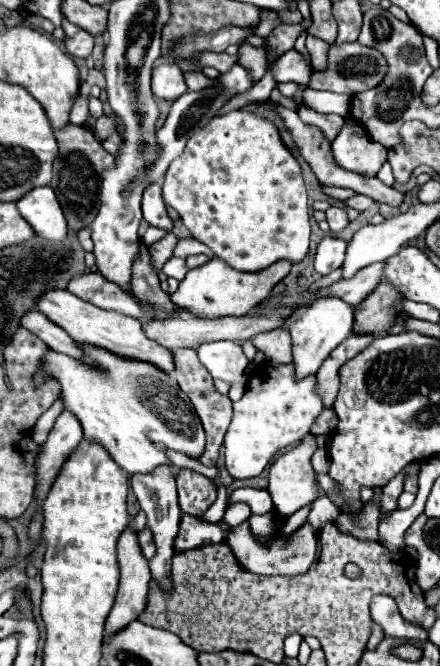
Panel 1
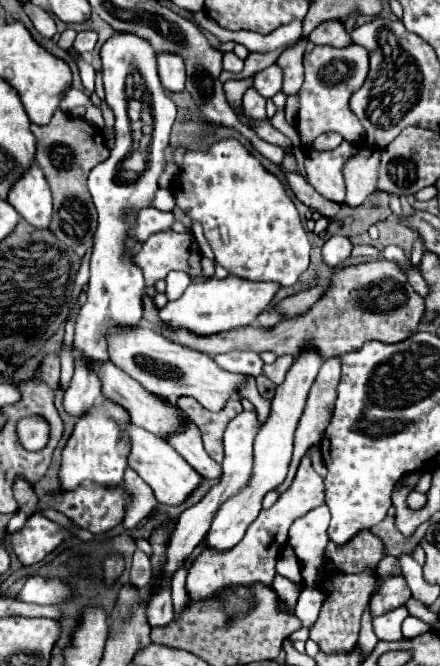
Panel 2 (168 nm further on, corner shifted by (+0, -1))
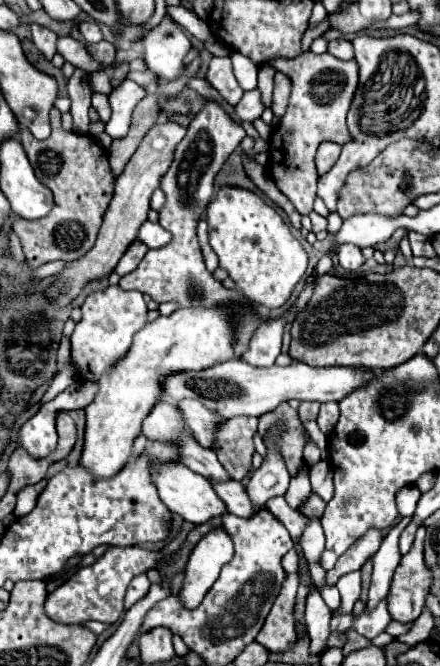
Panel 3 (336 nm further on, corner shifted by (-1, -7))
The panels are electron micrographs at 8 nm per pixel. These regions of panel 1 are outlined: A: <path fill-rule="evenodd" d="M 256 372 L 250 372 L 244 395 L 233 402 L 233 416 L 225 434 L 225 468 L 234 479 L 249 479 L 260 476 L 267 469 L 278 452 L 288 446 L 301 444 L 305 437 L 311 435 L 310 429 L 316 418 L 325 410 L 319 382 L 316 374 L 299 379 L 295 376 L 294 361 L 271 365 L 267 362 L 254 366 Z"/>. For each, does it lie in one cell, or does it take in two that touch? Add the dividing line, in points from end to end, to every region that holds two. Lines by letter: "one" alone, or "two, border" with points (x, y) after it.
A: one

